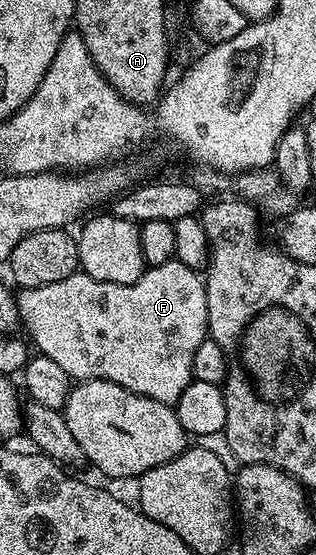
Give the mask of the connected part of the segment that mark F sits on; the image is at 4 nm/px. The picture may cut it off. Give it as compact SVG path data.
M170 260L156 268L148 267L141 278L132 284L114 284L113 282L101 282L93 278L88 272L82 270L75 272L69 278L61 278L61 282L53 282L50 286L37 286L36 288L24 288L18 293L19 319L22 327L27 328L26 335L30 343L37 347L38 355L53 358L65 370L65 374L71 376L72 381L82 382L84 380L108 380L125 390L135 392L145 398L153 398L162 404L174 406L181 398L185 386L192 382L193 354L197 346L201 346L203 340L208 339L207 331L207 285L204 277L196 269L185 266L179 260Z

